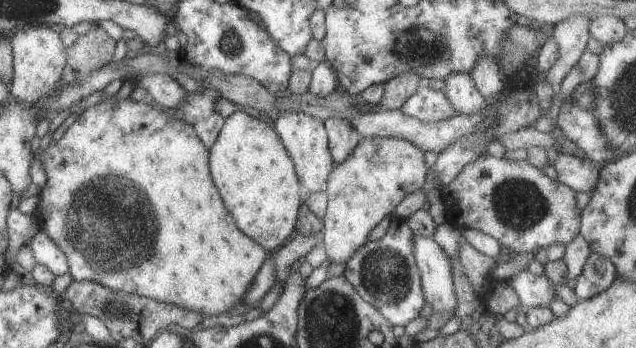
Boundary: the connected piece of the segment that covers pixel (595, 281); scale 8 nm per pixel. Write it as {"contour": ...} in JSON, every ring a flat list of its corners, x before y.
{"contour":[[591,253,586,260,582,273,577,277,575,293,580,300,592,299,606,291,616,277,616,267,610,263,610,259]]}

